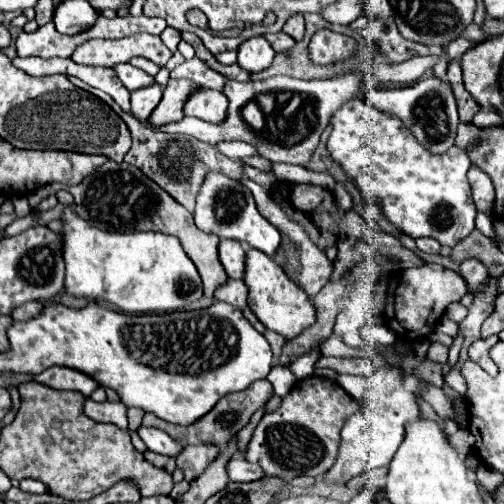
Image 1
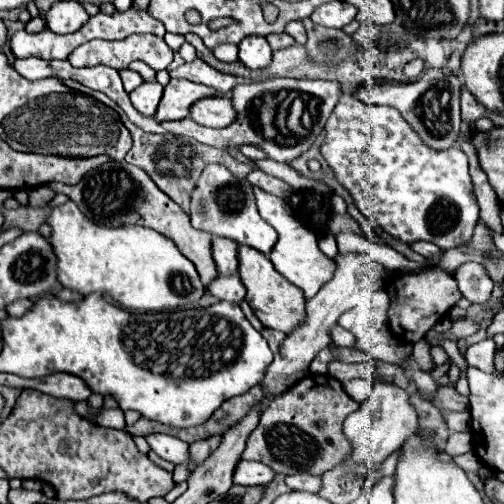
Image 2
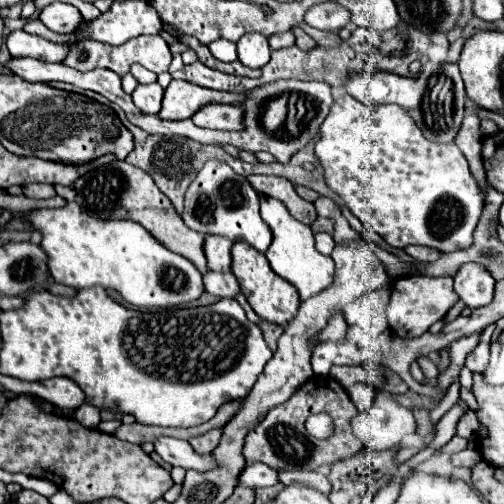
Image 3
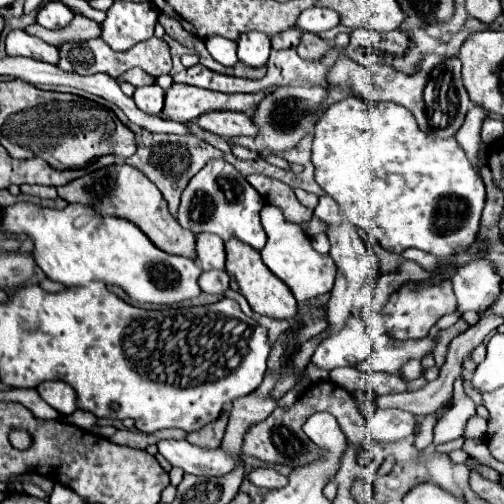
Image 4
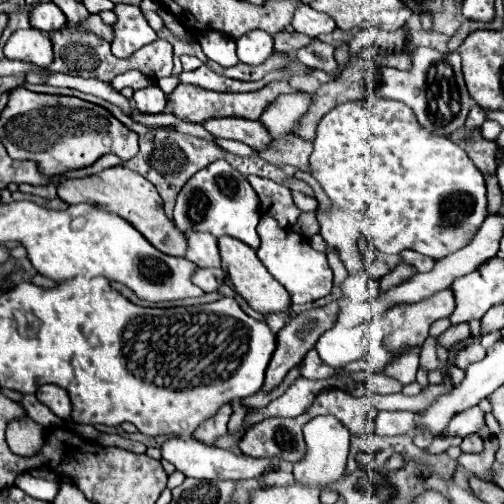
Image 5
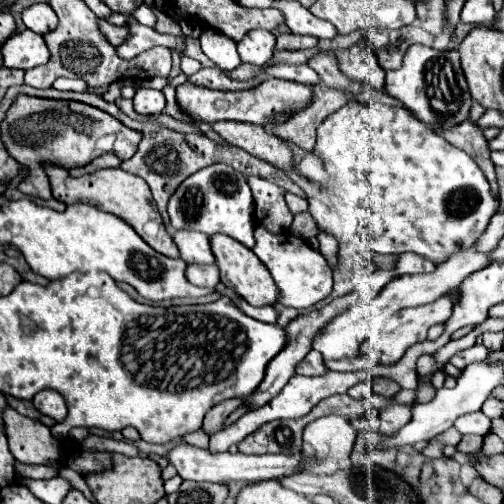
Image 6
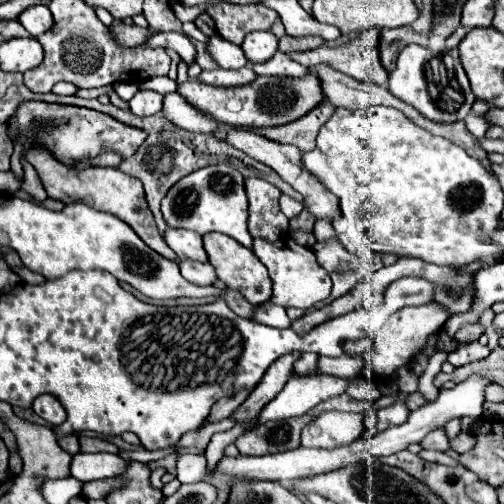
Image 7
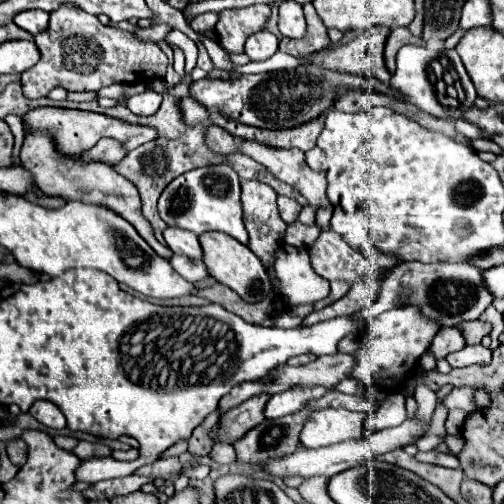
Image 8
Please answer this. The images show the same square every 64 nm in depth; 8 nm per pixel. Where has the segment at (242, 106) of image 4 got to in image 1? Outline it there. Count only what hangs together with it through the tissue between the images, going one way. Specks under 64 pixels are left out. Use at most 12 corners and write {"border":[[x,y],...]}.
{"border":[[170,80],[148,122],[154,128],[184,118],[190,80]]}

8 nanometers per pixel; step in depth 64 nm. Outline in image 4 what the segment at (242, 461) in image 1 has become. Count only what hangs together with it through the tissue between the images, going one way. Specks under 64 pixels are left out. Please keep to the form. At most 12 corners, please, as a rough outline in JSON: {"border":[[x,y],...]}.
{"border":[[252,468],[246,478],[264,488],[288,484],[272,468]]}

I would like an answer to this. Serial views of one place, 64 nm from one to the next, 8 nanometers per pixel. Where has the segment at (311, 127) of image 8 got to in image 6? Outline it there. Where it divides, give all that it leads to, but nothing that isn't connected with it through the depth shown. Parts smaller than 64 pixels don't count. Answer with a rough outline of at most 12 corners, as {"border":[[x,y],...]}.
{"border":[[316,85],[310,104],[286,124],[278,138],[312,150],[318,124],[351,101],[345,91]]}

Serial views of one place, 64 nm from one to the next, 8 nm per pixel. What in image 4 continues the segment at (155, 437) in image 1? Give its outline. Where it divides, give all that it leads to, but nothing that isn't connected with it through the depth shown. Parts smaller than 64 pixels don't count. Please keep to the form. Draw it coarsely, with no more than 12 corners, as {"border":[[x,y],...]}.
{"border":[[160,440],[172,466],[196,476],[224,476],[234,460],[188,440]]}

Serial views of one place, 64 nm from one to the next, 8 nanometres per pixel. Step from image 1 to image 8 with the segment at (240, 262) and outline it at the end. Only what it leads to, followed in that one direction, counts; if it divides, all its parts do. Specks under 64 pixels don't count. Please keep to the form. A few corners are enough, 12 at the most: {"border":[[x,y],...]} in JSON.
{"border":[[166,228],[164,240],[174,254],[202,260],[198,236]]}

